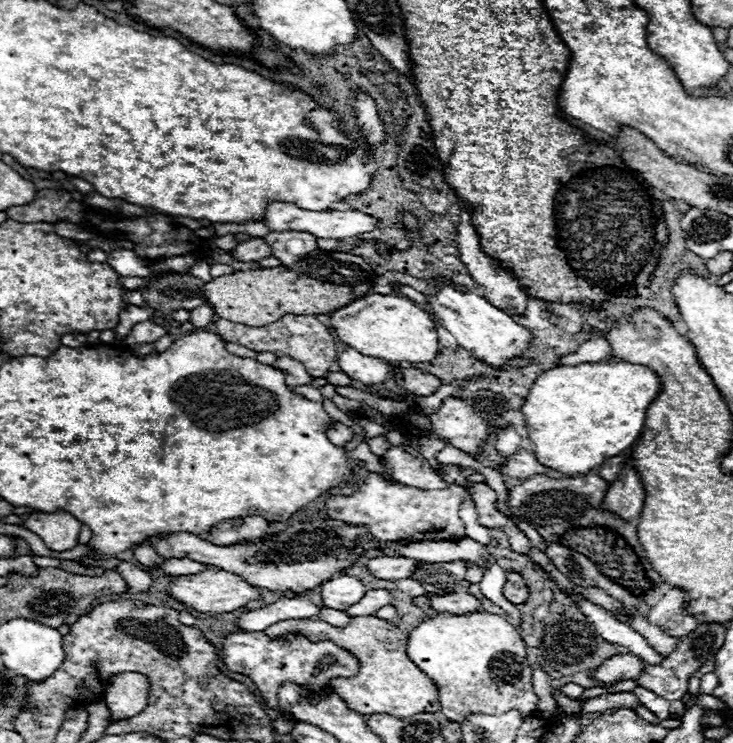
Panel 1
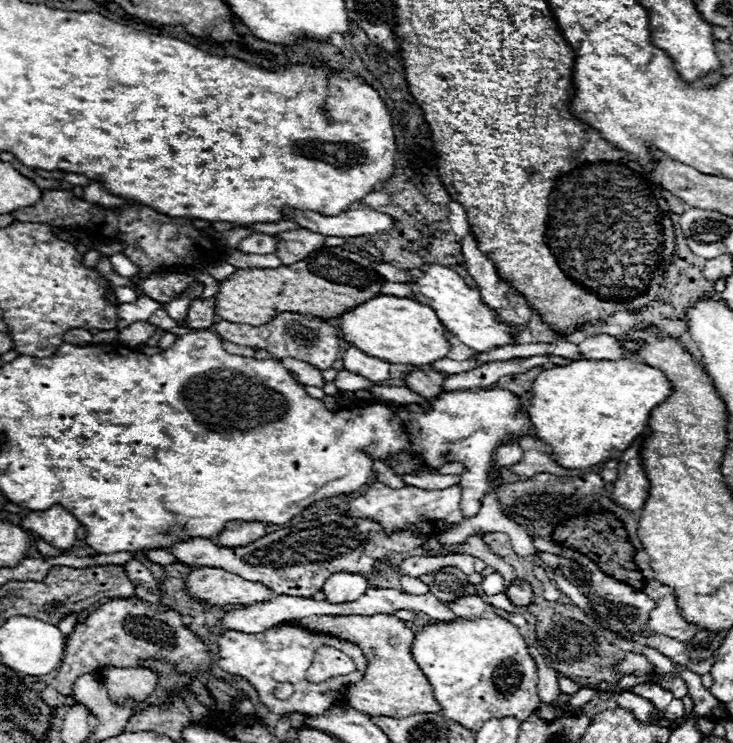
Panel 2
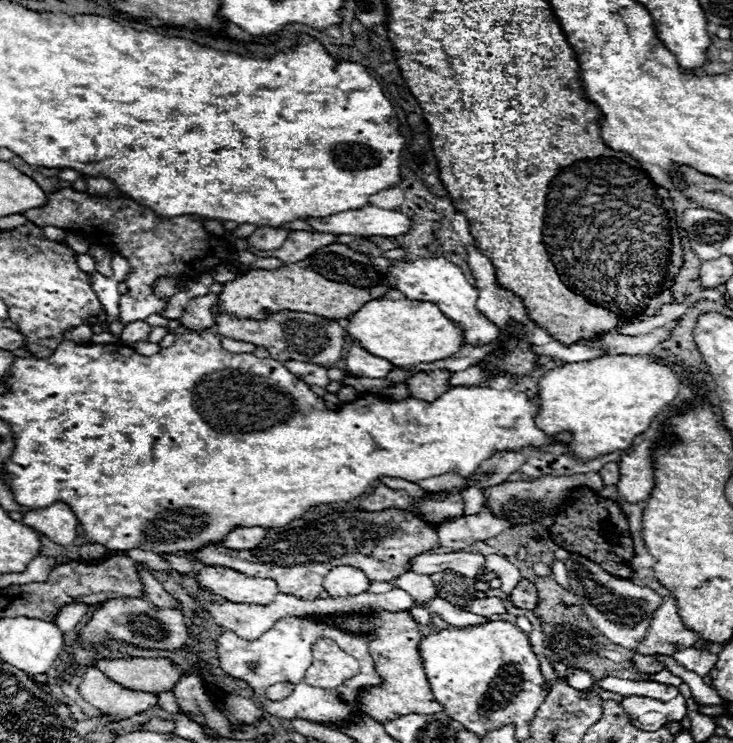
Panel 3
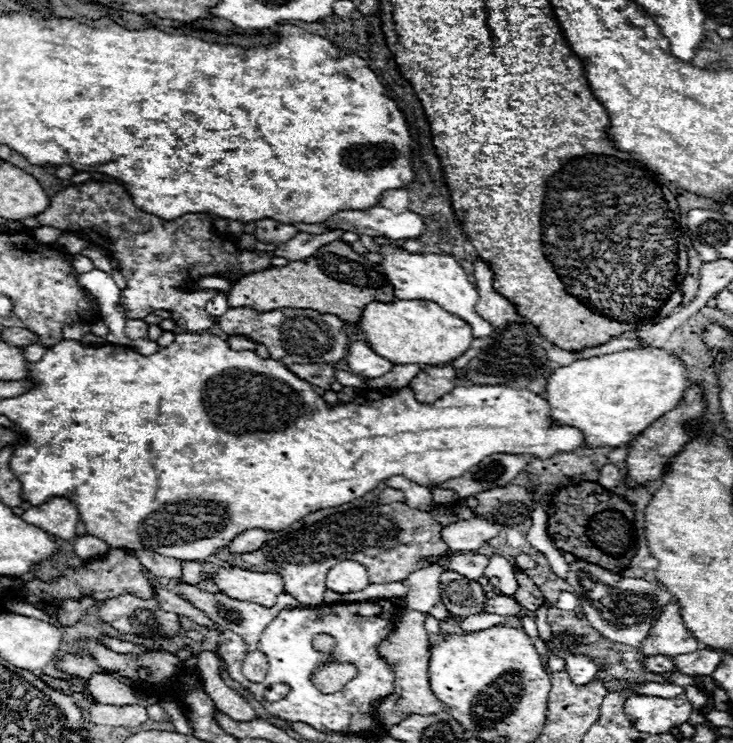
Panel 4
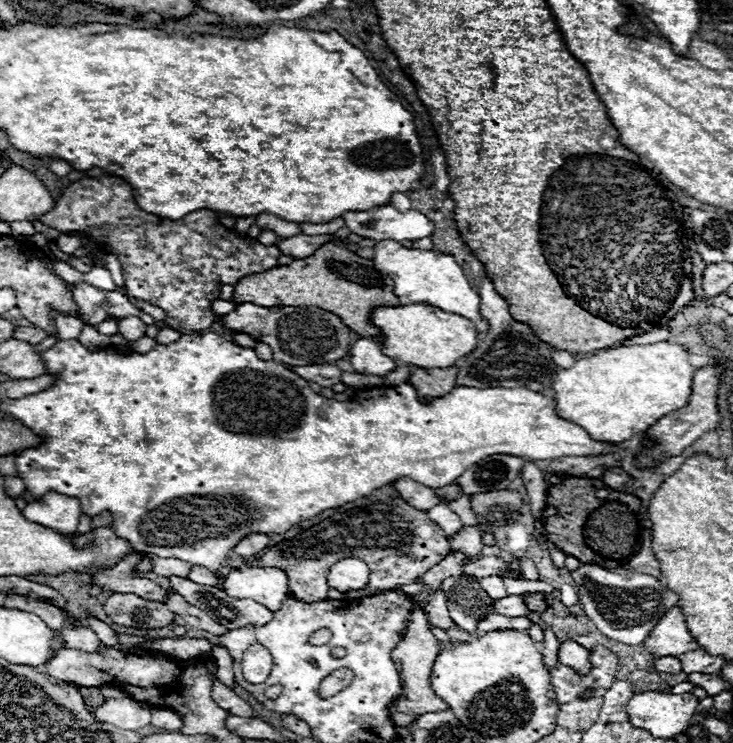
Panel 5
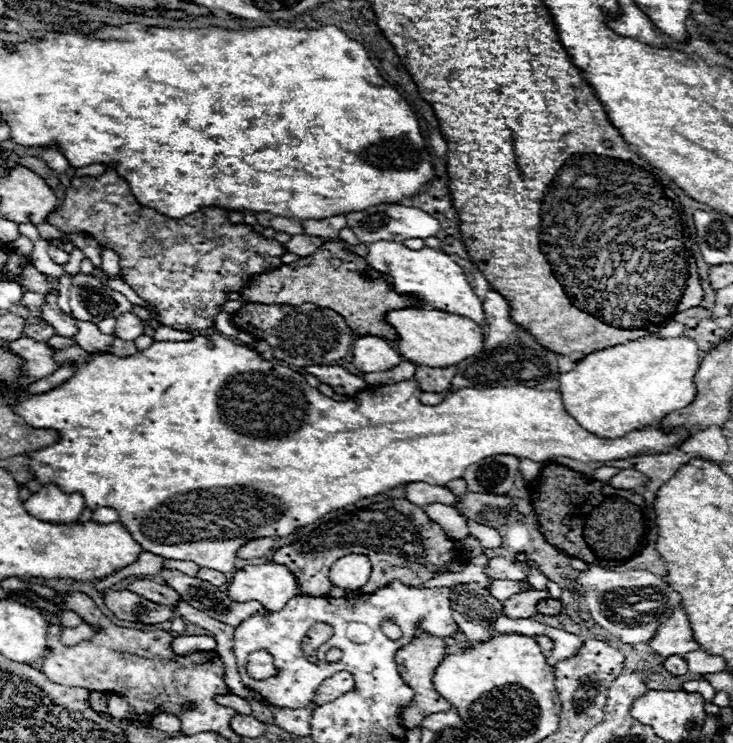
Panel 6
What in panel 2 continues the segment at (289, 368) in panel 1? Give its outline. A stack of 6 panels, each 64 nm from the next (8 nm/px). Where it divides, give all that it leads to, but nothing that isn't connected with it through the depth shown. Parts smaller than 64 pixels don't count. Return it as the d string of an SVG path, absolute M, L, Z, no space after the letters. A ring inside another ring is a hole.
M282 358L282 366L286 366L286 370L290 370L294 380L298 380L298 384L302 384L302 386L318 386L318 388L324 386L320 370L312 368L306 362L300 362L294 358Z

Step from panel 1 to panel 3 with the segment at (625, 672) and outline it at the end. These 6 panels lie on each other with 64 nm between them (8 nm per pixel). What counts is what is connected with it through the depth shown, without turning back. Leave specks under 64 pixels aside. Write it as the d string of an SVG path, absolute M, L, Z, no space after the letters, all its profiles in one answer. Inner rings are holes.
M636 654L632 658L632 666L634 666L636 672L642 672L642 674L656 674L656 672L660 672L664 668L656 658L642 656L642 654Z

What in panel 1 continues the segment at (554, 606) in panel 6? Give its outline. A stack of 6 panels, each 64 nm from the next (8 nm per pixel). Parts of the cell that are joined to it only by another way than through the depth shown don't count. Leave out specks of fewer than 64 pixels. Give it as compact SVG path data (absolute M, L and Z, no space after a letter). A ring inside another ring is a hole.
M506 572L506 586L504 586L504 596L512 604L522 604L528 598L528 588L524 584L524 578L518 572Z

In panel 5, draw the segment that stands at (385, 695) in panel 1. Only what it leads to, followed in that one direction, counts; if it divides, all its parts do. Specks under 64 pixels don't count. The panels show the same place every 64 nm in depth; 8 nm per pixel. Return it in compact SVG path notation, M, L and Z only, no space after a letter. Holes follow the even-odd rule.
M414 610L414 614L410 616L410 626L406 626L406 634L400 638L398 646L390 652L390 658L396 664L396 670L398 670L400 682L402 682L402 698L396 698L390 704L390 718L396 726L406 726L412 720L416 720L420 714L426 714L426 712L448 710L448 704L442 702L442 698L438 698L430 686L430 672L432 672L432 664L438 656L438 650L440 650L440 646L438 646L438 640L434 638L434 634L428 630L426 614L422 614L422 610Z

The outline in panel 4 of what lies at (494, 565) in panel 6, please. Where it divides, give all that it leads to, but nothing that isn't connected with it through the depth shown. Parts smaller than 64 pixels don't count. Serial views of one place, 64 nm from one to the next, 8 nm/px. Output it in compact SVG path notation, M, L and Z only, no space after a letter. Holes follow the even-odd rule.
M464 552L464 554L446 554L442 558L434 558L432 564L440 564L446 566L448 570L454 570L458 574L462 574L464 578L470 580L478 580L484 574L484 568L488 566L490 558L482 556L482 554L474 554L474 552Z

